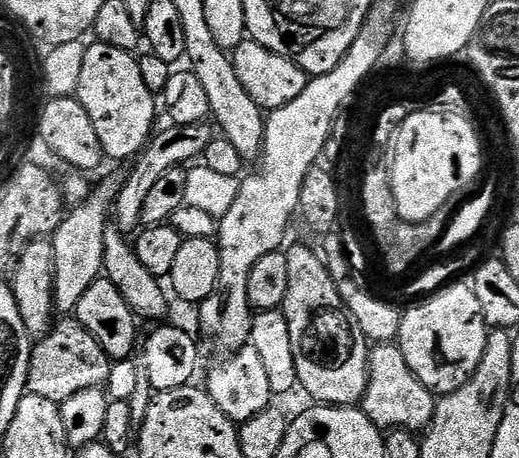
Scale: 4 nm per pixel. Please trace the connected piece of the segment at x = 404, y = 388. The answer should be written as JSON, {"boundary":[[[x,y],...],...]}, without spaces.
{"boundary":[[[396,341],[374,345],[369,352],[369,383],[365,385],[365,395],[359,409],[377,425],[382,432],[390,430],[411,430],[421,432],[428,427],[437,407],[438,399],[411,372],[407,356],[403,356]]]}

